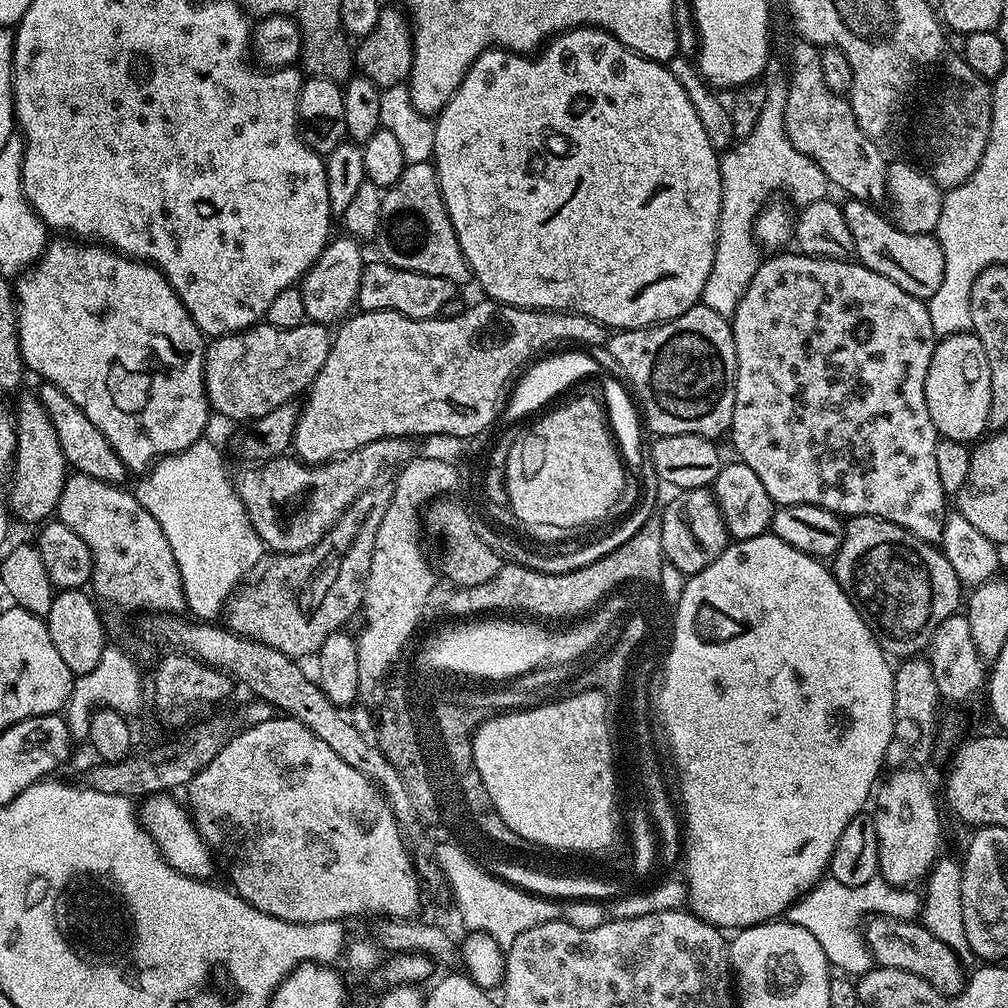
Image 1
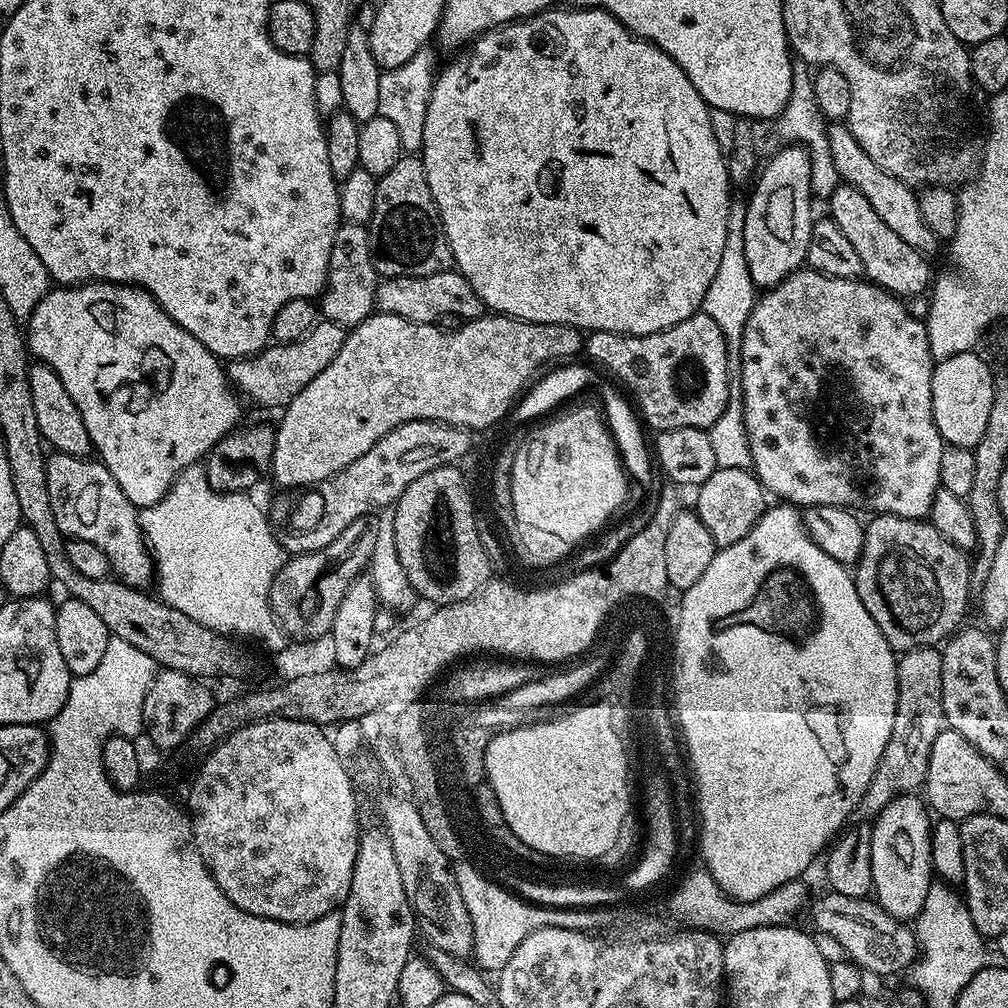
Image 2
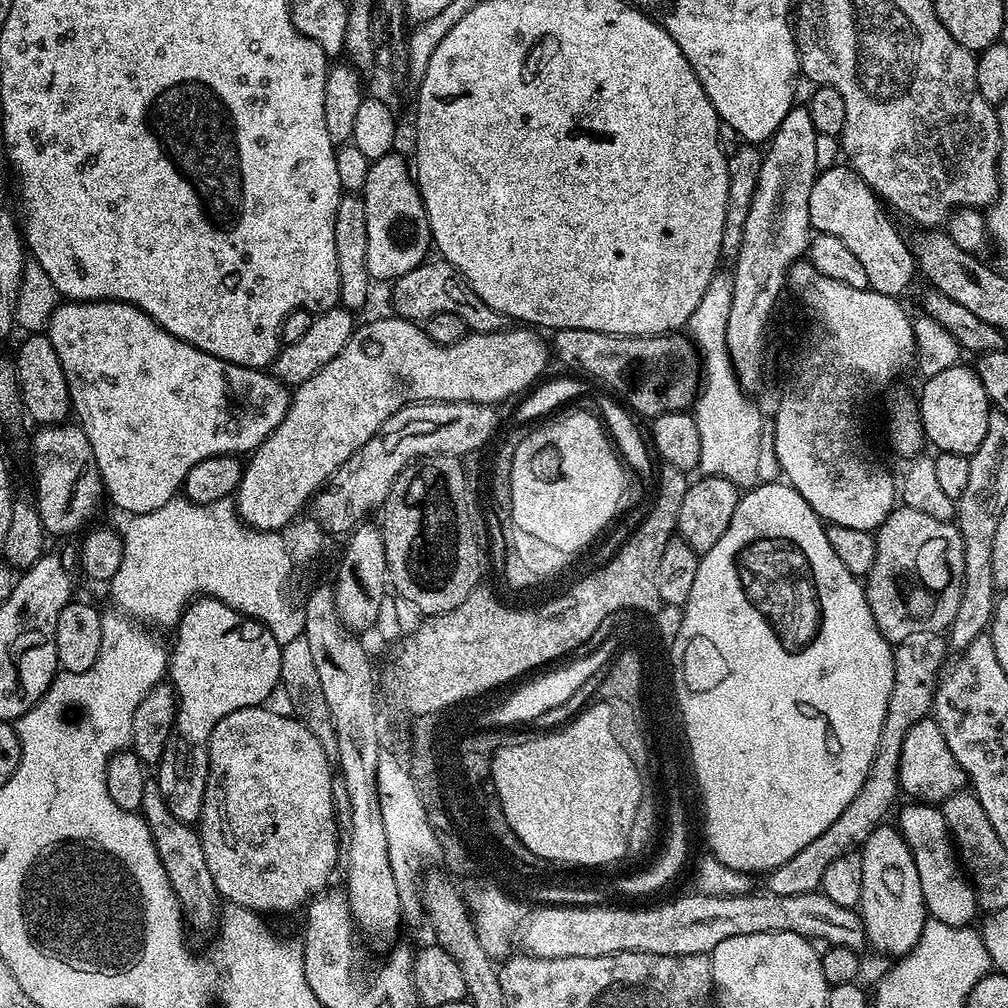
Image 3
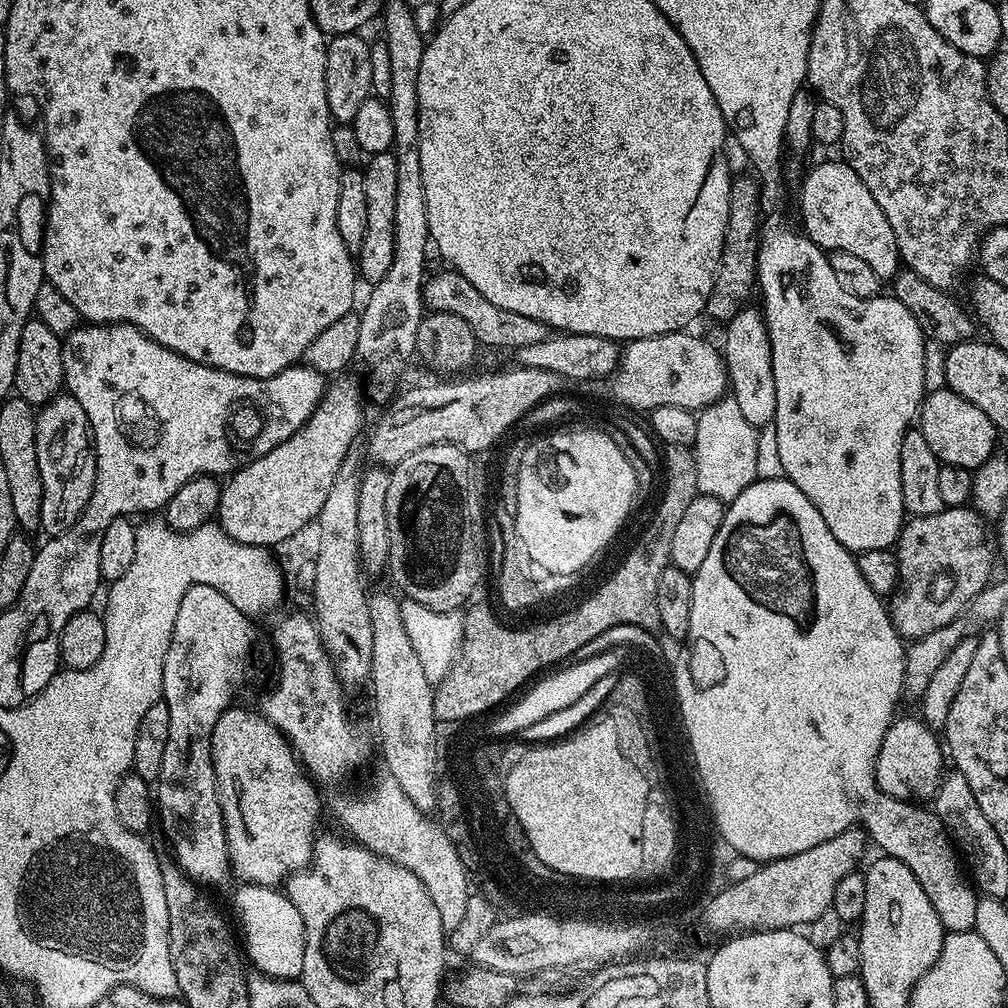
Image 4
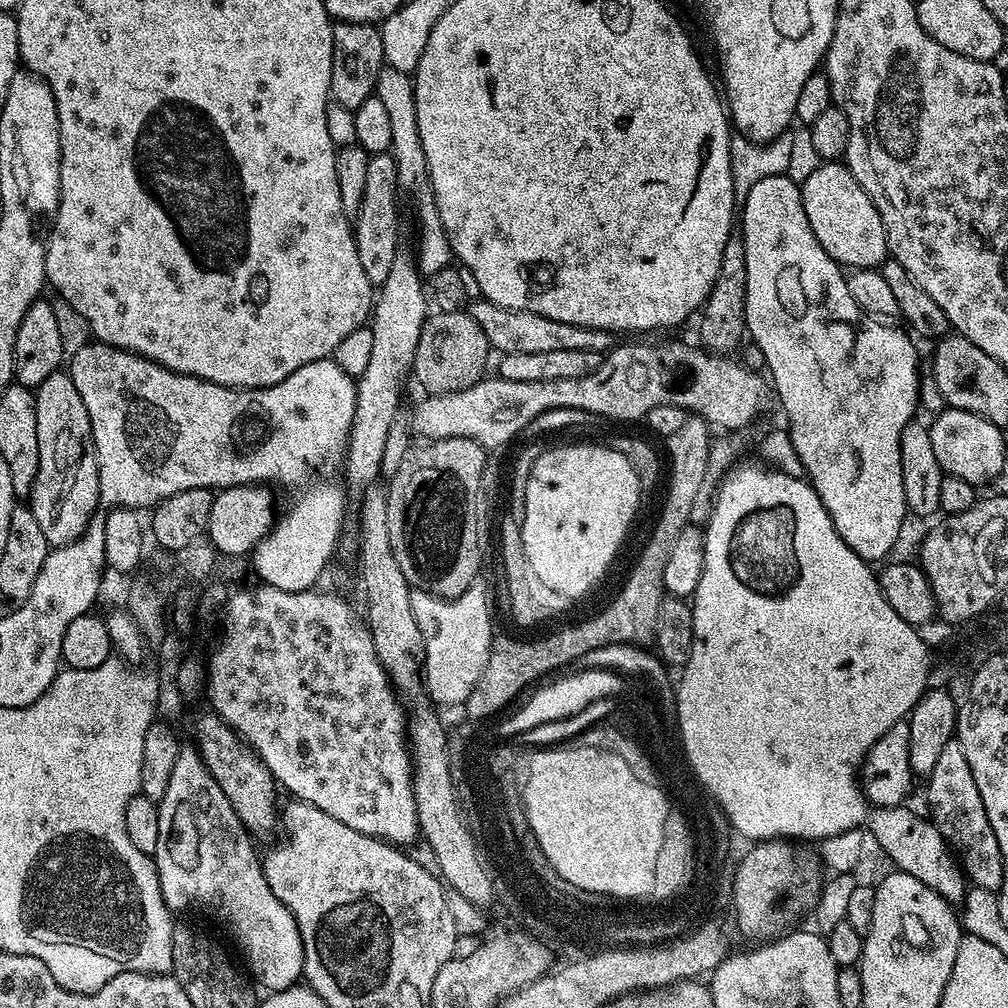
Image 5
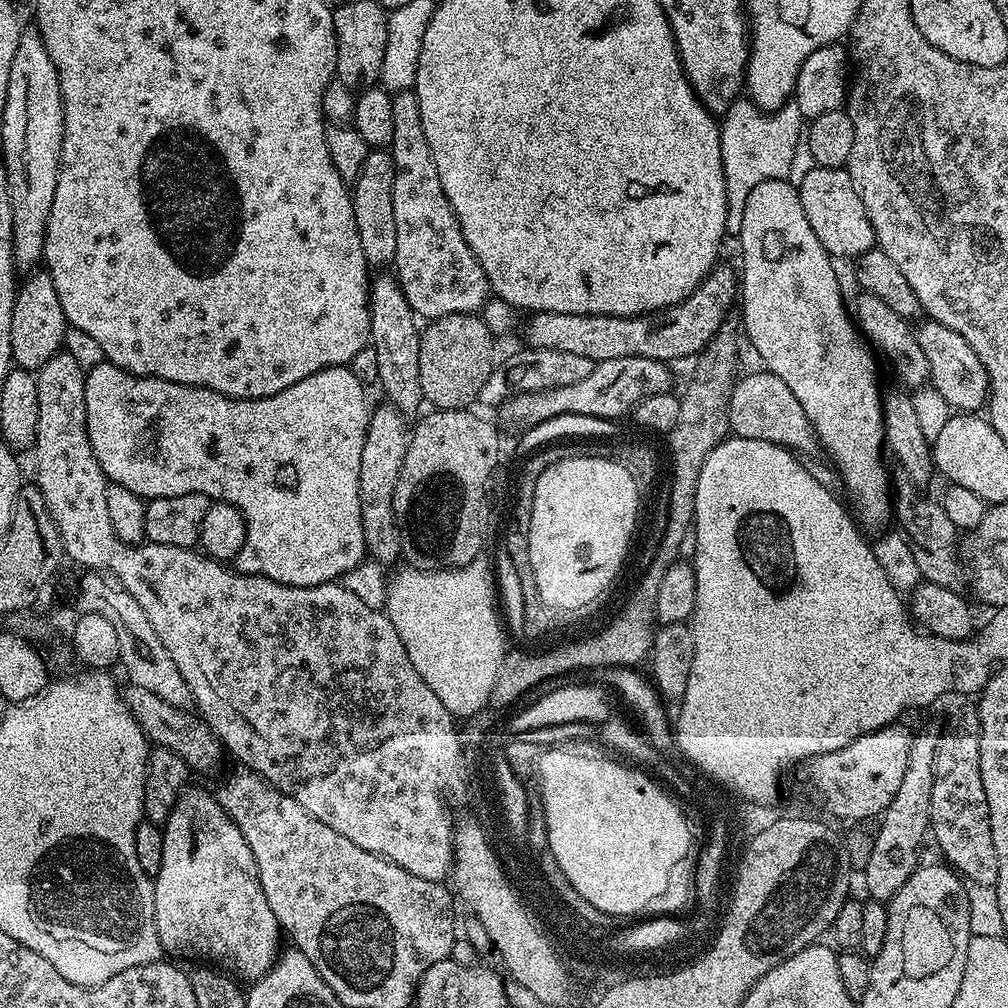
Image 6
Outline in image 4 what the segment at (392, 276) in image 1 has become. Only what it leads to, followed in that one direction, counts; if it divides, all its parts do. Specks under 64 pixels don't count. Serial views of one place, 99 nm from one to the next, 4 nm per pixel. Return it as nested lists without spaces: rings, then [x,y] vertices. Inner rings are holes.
[[[443,270],[437,276],[429,275],[424,282],[424,302],[433,312],[458,314],[458,318],[466,318],[470,330],[474,330],[477,345],[488,348],[505,348],[508,354],[515,353],[522,346],[531,346],[534,342],[542,342],[550,335],[547,324],[534,318],[526,318],[526,314],[514,314],[514,310],[502,310],[502,306],[494,306],[490,298],[478,294],[461,272]]]

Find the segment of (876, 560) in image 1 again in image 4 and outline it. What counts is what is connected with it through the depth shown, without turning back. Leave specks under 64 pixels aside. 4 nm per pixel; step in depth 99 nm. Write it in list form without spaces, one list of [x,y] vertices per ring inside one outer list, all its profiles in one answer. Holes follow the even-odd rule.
[[[971,506],[962,508],[944,508],[940,512],[916,514],[905,523],[896,539],[894,551],[900,583],[898,590],[890,597],[890,615],[892,625],[897,628],[905,641],[911,642],[931,634],[946,626],[954,617],[972,601],[974,594],[981,592],[990,583],[992,572],[992,556],[994,560],[994,544],[988,541],[984,517],[977,514]]]

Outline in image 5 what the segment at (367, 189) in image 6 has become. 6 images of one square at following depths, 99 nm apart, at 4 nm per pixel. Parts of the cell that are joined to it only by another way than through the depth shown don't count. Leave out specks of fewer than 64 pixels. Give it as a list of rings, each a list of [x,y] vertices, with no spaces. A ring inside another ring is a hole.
[[[391,151],[369,155],[366,166],[366,186],[362,189],[362,206],[354,217],[354,231],[358,246],[358,259],[362,262],[362,270],[366,278],[379,286],[386,282],[390,269],[394,266],[394,258],[400,248],[400,212],[396,209],[398,197],[398,170],[396,159]]]

